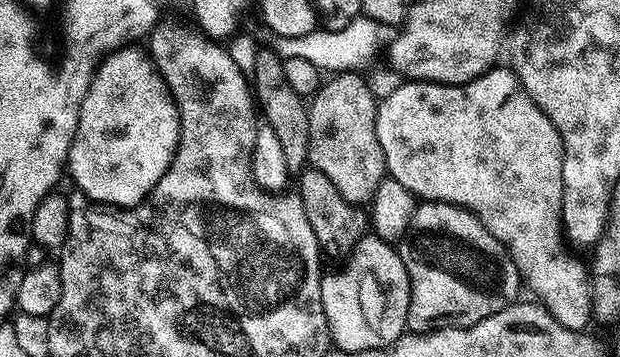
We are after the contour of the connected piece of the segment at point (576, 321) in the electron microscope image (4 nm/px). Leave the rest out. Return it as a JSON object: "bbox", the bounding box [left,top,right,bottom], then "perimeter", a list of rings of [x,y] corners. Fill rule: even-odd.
{"bbox":[376,67,592,331],"perimeter":[[[509,67],[489,69],[484,75],[463,85],[438,85],[434,81],[412,80],[398,84],[402,85],[396,86],[386,98],[381,98],[378,101],[378,114],[376,115],[376,139],[380,139],[380,147],[386,156],[386,171],[389,177],[396,179],[396,183],[404,183],[404,187],[408,187],[408,191],[412,191],[415,198],[422,201],[443,201],[449,205],[458,205],[470,213],[475,213],[480,219],[480,223],[484,223],[484,227],[490,234],[509,251],[510,258],[516,263],[518,276],[524,282],[525,288],[527,285],[535,293],[533,296],[545,305],[548,312],[557,321],[564,323],[564,327],[579,331],[585,330],[586,324],[591,324],[592,321],[590,278],[584,261],[573,257],[566,250],[567,242],[564,240],[562,223],[562,140],[556,127],[552,127],[552,119],[548,119],[548,115],[544,115],[544,111],[540,111],[540,107],[536,107],[536,103],[532,103],[530,96],[522,90],[518,76]]]}

